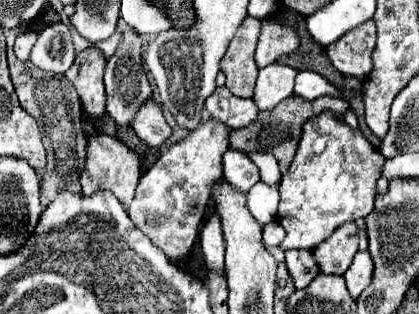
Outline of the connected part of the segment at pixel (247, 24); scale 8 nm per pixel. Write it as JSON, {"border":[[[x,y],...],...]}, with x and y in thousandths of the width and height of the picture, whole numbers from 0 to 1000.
{"border":[[[585,54],[556,111],[537,182],[527,188],[527,226],[542,245],[542,283],[566,309],[604,309],[613,258],[613,207],[604,188],[613,131],[623,105],[623,67],[609,54]]]}

